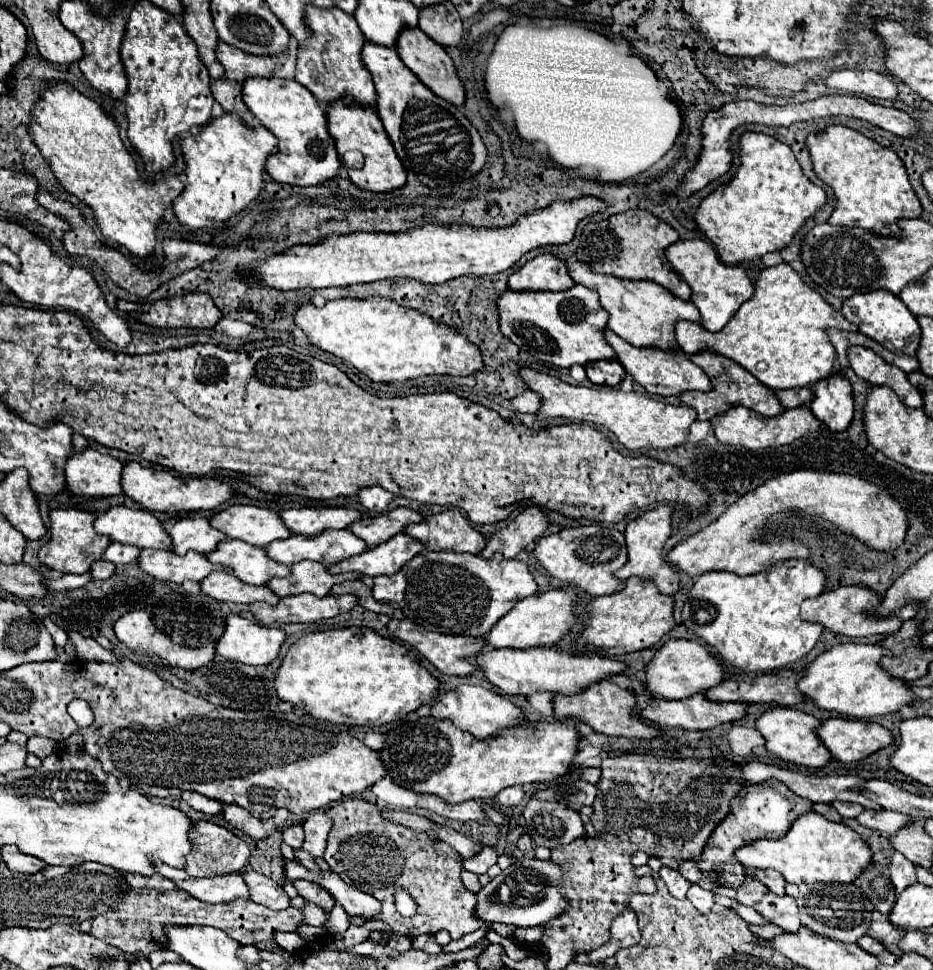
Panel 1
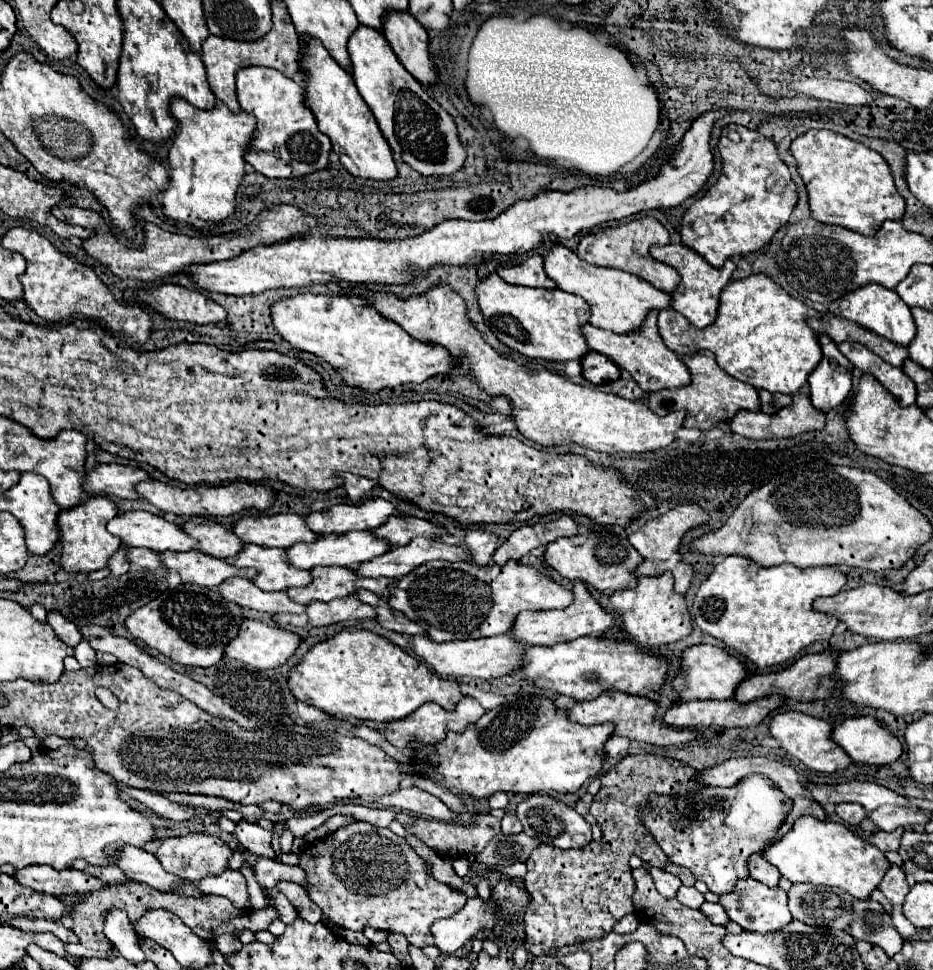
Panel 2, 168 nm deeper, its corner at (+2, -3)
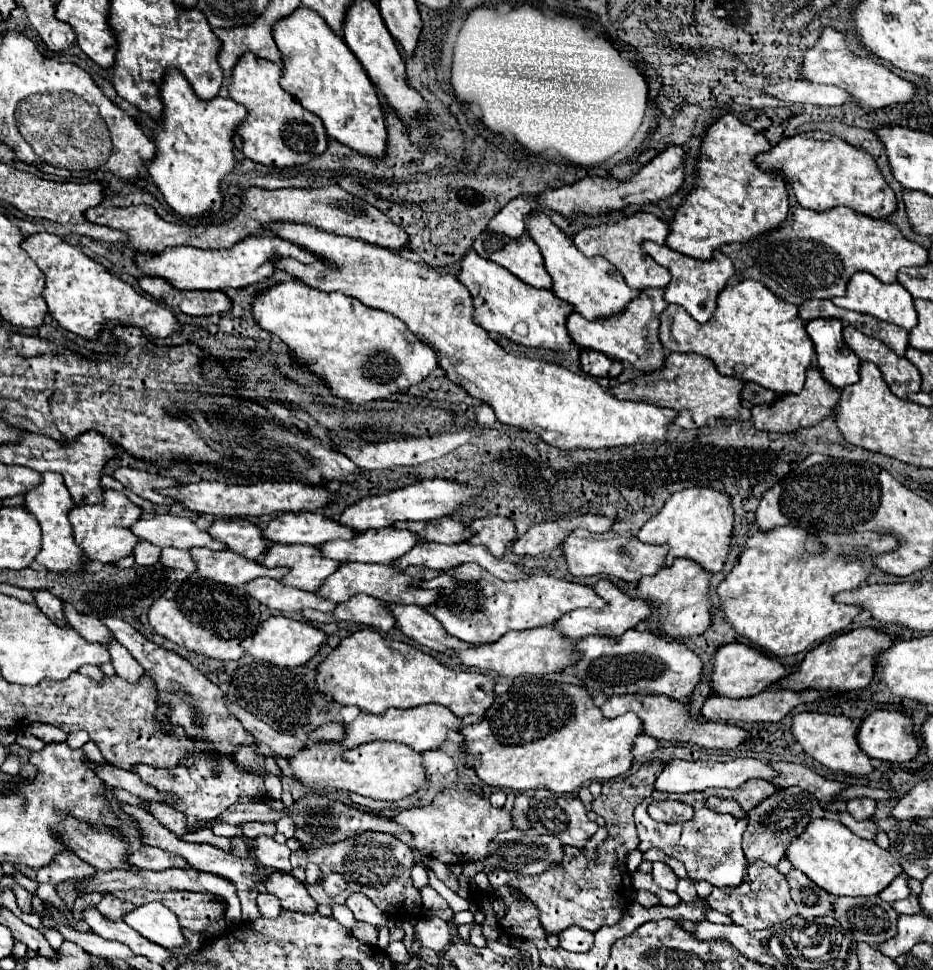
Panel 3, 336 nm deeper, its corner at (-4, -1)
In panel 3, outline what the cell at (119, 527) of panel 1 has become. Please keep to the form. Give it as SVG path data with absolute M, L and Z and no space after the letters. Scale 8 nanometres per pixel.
M154 516L154 518L140 518L130 526L130 530L146 542L152 542L158 548L172 546L172 548L194 548L206 546L210 550L224 550L222 542L214 540L208 532L200 530L192 520L178 518L178 516Z

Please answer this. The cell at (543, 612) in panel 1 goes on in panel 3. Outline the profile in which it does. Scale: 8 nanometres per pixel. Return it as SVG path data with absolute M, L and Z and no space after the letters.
M602 578L594 584L594 592L598 592L598 596L602 600L606 600L606 606L596 610L596 608L578 608L574 612L564 614L562 618L558 618L552 626L566 638L570 640L578 640L590 634L598 634L598 636L618 636L624 634L628 628L634 628L640 620L644 620L650 614L650 604L646 600L640 598L630 598L626 594L622 594L610 580Z

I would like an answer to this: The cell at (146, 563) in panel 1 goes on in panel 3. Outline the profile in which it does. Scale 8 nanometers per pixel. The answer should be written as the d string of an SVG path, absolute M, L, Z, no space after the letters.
M192 548L190 554L196 562L196 572L202 578L210 578L214 582L228 586L240 586L260 576L282 578L282 574L288 572L286 568L264 568L262 564L246 560L234 554L232 550L212 552L208 548Z

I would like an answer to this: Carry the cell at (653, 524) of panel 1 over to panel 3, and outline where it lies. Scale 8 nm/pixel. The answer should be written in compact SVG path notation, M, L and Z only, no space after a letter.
M688 488L678 494L672 494L664 508L654 518L650 518L636 536L648 544L670 546L670 552L664 562L666 568L672 564L674 558L688 558L708 574L716 574L724 568L728 556L734 522L732 514L734 512L730 506L730 498L726 494L710 488Z

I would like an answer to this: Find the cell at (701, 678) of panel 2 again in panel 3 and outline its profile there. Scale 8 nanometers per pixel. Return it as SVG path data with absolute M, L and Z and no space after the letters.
M732 642L720 646L714 656L712 656L712 674L710 674L710 686L712 692L718 696L726 698L744 698L744 696L754 696L762 688L772 686L780 678L784 678L790 670L784 668L780 662L766 658L758 650L742 644L742 642Z

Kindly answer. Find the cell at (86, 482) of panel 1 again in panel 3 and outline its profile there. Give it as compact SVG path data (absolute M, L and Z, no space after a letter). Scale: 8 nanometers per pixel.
M116 468L112 474L118 482L124 484L124 488L132 490L134 494L138 494L144 500L150 500L152 504L172 504L172 498L162 496L158 490L160 488L168 488L174 486L176 482L172 478L164 478L160 474L152 474L146 470L136 470L136 468Z

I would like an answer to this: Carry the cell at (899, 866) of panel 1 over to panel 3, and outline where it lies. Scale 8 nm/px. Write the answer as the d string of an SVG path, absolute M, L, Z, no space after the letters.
M900 874L898 878L894 878L888 888L884 888L880 894L878 894L882 900L886 902L896 902L896 900L902 900L902 898L908 898L910 896L910 886L908 886L908 876L906 874Z

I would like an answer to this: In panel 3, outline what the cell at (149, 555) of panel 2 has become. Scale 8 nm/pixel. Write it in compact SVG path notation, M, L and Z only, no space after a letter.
M162 548L160 554L160 564L166 568L180 568L188 574L194 572L194 562L190 558L188 550L178 550L178 548Z

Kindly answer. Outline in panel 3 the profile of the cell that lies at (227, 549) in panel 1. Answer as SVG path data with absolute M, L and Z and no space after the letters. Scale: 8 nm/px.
M272 544L262 554L260 564L266 568L286 566L290 572L280 578L282 584L316 592L318 586L340 566L318 554L318 548L306 544Z

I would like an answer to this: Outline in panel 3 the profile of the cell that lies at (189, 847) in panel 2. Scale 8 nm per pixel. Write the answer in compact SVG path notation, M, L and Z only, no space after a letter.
M144 846L142 850L138 850L130 856L130 862L134 862L134 866L142 866L146 870L168 870L168 868L186 870L186 868L190 868L186 858L170 854L158 846Z

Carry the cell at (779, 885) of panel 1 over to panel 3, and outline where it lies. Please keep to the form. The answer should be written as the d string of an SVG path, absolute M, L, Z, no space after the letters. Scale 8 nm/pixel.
M790 786L790 788L778 790L778 794L766 798L748 816L750 824L748 824L748 830L746 830L744 840L742 840L742 848L744 848L746 860L750 864L764 862L768 866L778 866L778 862L784 858L792 838L796 834L800 834L806 828L806 824L810 820L818 818L818 816L824 816L824 810L822 810L818 800L810 792L800 790L798 786Z

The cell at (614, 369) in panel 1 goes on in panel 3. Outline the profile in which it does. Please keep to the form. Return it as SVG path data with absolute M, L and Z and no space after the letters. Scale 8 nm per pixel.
M586 348L582 350L582 356L580 356L580 368L590 376L606 376L606 378L614 378L622 372L622 364L618 360Z

